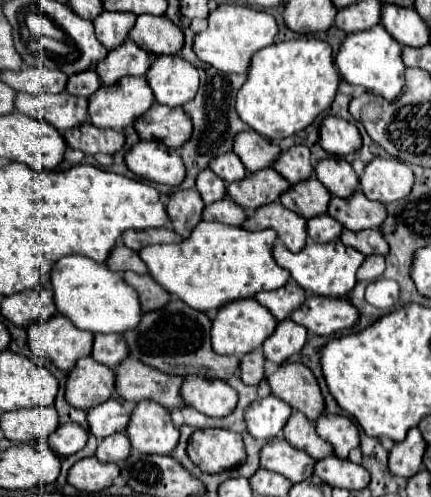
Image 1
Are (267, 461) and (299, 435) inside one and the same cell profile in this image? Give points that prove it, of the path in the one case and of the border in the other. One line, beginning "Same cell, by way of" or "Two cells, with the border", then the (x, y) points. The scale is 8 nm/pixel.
Two cells, with the border (284, 439), (293, 448), (306, 452), (316, 461)

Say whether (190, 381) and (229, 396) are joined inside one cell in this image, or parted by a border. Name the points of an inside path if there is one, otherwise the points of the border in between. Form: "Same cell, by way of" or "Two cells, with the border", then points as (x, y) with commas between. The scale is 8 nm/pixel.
Same cell, by way of (210, 391)

